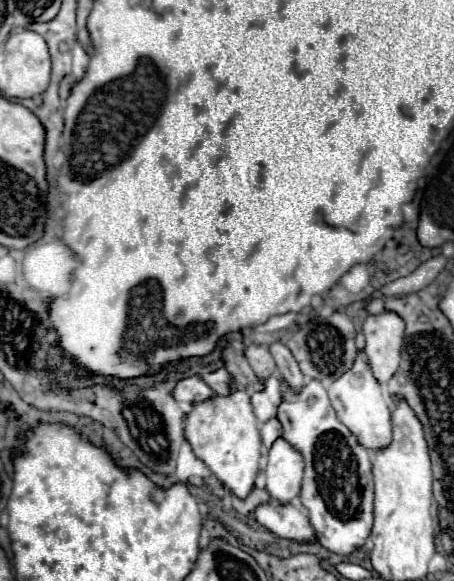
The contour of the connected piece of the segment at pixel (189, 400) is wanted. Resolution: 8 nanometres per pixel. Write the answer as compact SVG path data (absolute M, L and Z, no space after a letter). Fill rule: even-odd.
M184 378L176 384L174 390L174 398L182 404L196 404L196 402L206 402L214 396L212 388L208 384L204 384L198 378Z

